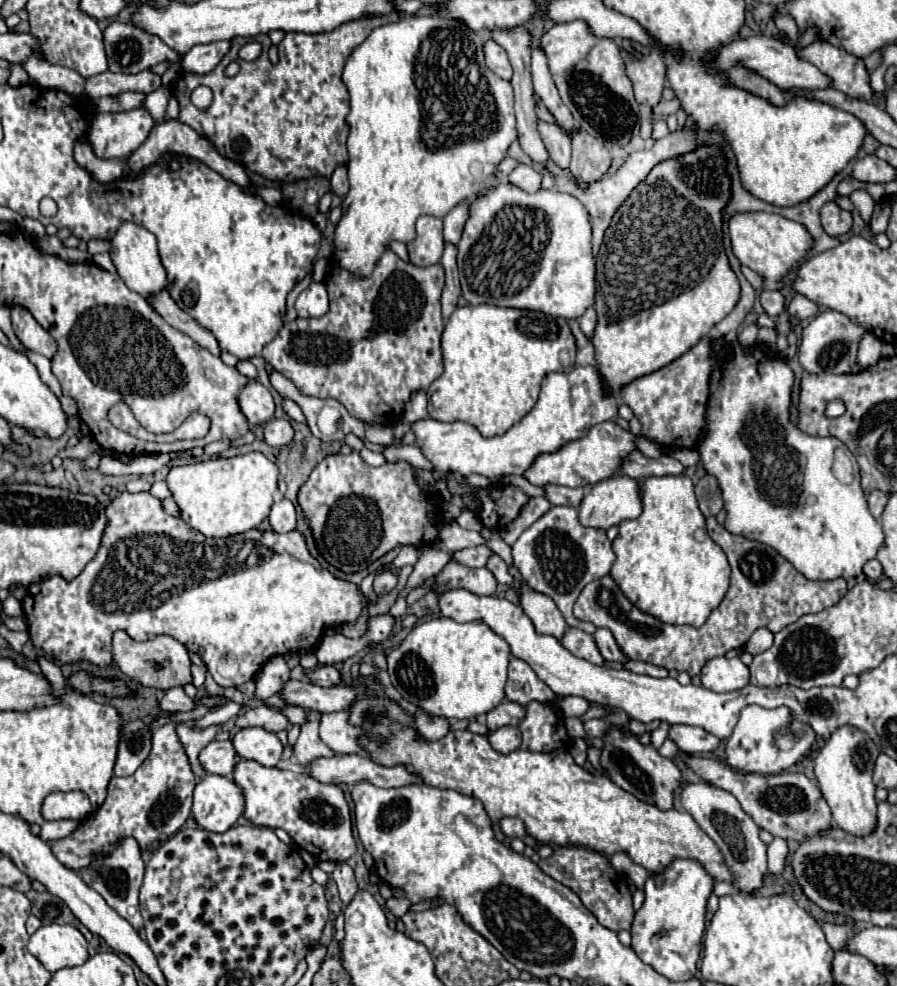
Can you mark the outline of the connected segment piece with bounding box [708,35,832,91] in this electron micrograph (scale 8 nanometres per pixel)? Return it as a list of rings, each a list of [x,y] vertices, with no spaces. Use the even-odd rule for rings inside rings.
[[[760,35],[760,37],[748,37],[748,39],[734,39],[730,45],[720,49],[720,55],[716,57],[716,61],[712,61],[708,65],[708,69],[710,71],[728,71],[736,63],[740,63],[740,65],[756,71],[758,75],[766,77],[768,81],[778,85],[782,91],[790,91],[790,89],[814,91],[814,89],[832,87],[832,79],[828,75],[824,75],[818,67],[814,67],[810,61],[802,59],[798,55],[796,47],[782,43],[778,39],[772,39],[772,37]]]

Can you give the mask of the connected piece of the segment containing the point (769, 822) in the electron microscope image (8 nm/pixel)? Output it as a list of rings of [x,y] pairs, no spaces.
[[[682,751],[678,755],[682,757],[684,765],[690,767],[704,783],[710,783],[718,789],[732,793],[738,799],[744,813],[748,813],[760,829],[770,831],[774,837],[784,837],[784,839],[802,843],[806,837],[816,835],[818,831],[824,831],[832,823],[830,807],[824,801],[818,785],[814,781],[810,781],[804,773],[788,771],[788,773],[778,773],[778,775],[758,775],[758,773],[736,771],[736,769],[720,763],[714,757],[710,757],[710,759],[694,757],[694,755],[682,753]]]

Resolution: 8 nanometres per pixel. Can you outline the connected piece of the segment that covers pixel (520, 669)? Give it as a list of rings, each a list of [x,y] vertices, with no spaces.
[[[510,657],[508,663],[508,681],[506,681],[506,699],[526,705],[530,701],[540,701],[540,703],[552,703],[554,701],[554,693],[550,691],[550,687],[546,687],[546,683],[542,683],[536,673],[532,671],[532,667],[528,663],[524,663],[522,659]]]

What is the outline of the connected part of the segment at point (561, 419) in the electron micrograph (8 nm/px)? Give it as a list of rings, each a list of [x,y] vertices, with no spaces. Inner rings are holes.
[[[576,365],[568,373],[548,373],[534,409],[500,437],[486,439],[474,425],[462,421],[442,423],[436,419],[420,419],[412,429],[416,433],[416,445],[438,471],[456,471],[460,475],[478,473],[496,479],[504,475],[524,475],[538,455],[560,451],[566,443],[584,437],[594,425],[612,421],[616,415],[616,397],[604,391],[598,369],[594,365]]]

